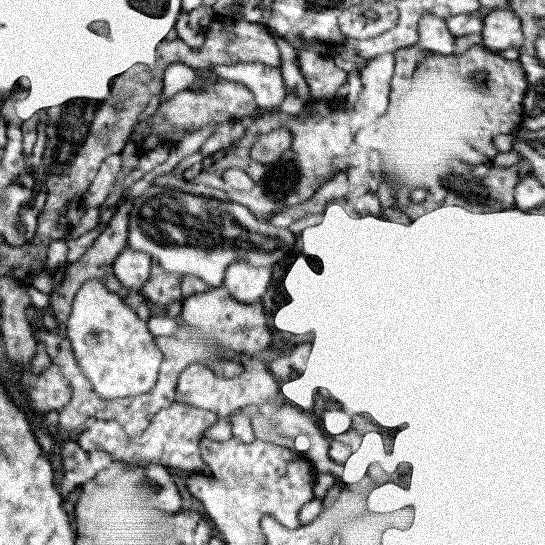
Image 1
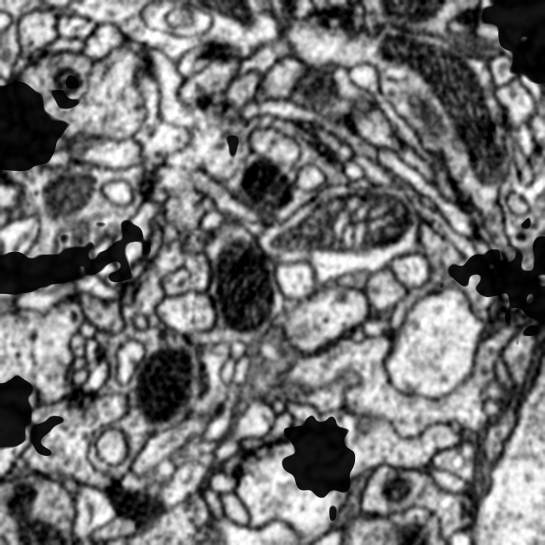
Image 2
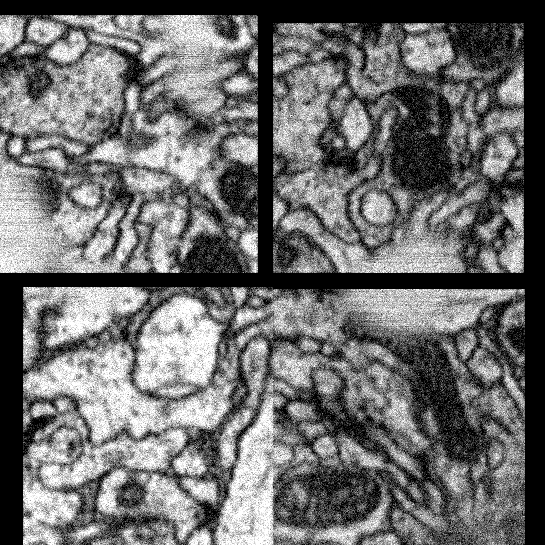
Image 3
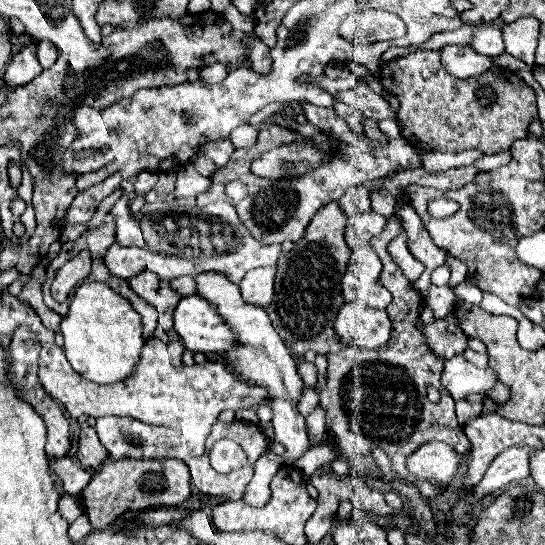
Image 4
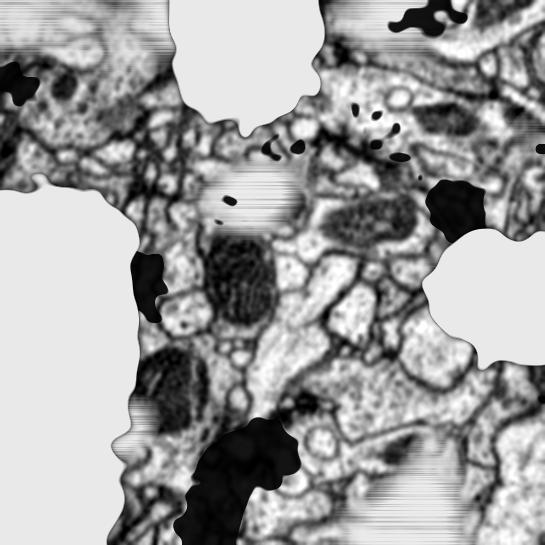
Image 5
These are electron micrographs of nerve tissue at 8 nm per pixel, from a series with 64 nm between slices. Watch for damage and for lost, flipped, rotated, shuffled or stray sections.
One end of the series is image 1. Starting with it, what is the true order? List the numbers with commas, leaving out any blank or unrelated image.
1, 2, 3, 4, 5

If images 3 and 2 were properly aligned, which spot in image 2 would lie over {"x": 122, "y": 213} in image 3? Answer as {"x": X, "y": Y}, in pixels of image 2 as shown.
{"x": 148, "y": 211}

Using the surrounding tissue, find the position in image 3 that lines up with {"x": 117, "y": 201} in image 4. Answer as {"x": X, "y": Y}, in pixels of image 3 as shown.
{"x": 392, "y": 490}

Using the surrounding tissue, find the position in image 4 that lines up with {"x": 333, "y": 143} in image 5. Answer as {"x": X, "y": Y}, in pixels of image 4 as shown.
{"x": 215, "y": 155}

